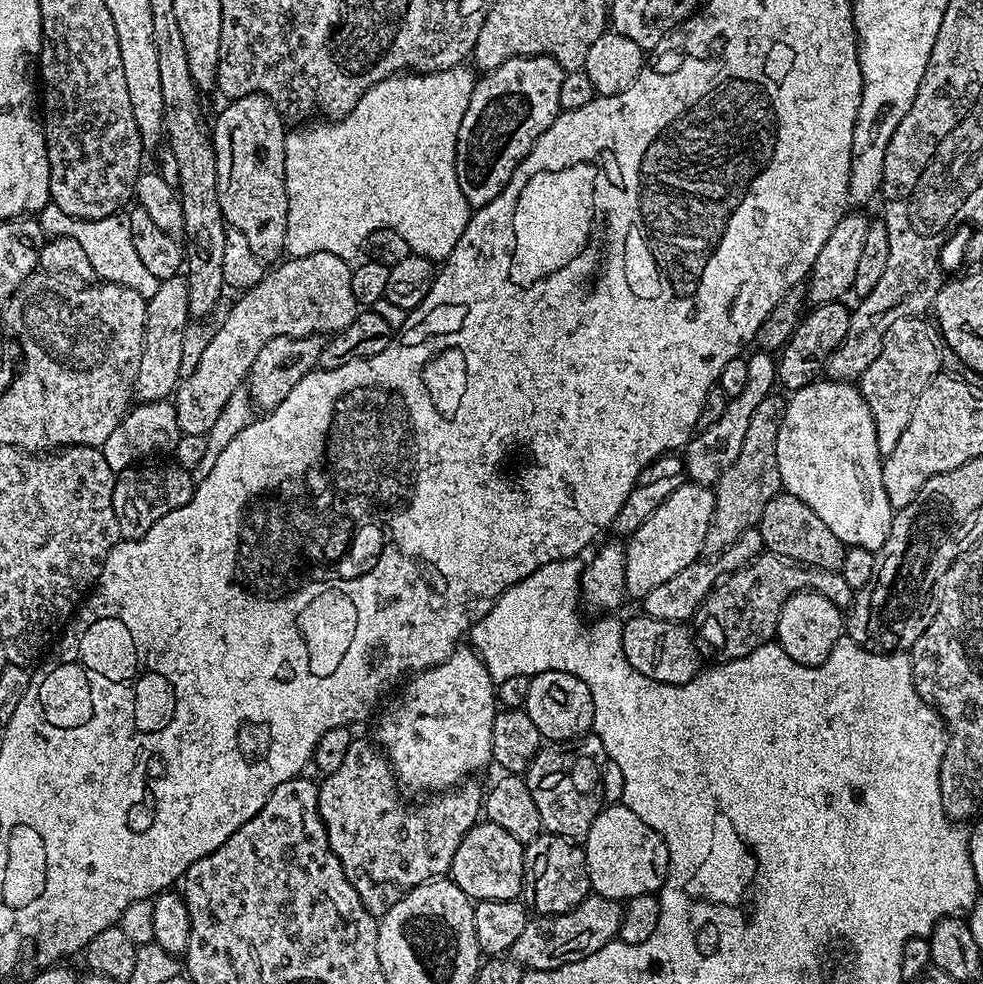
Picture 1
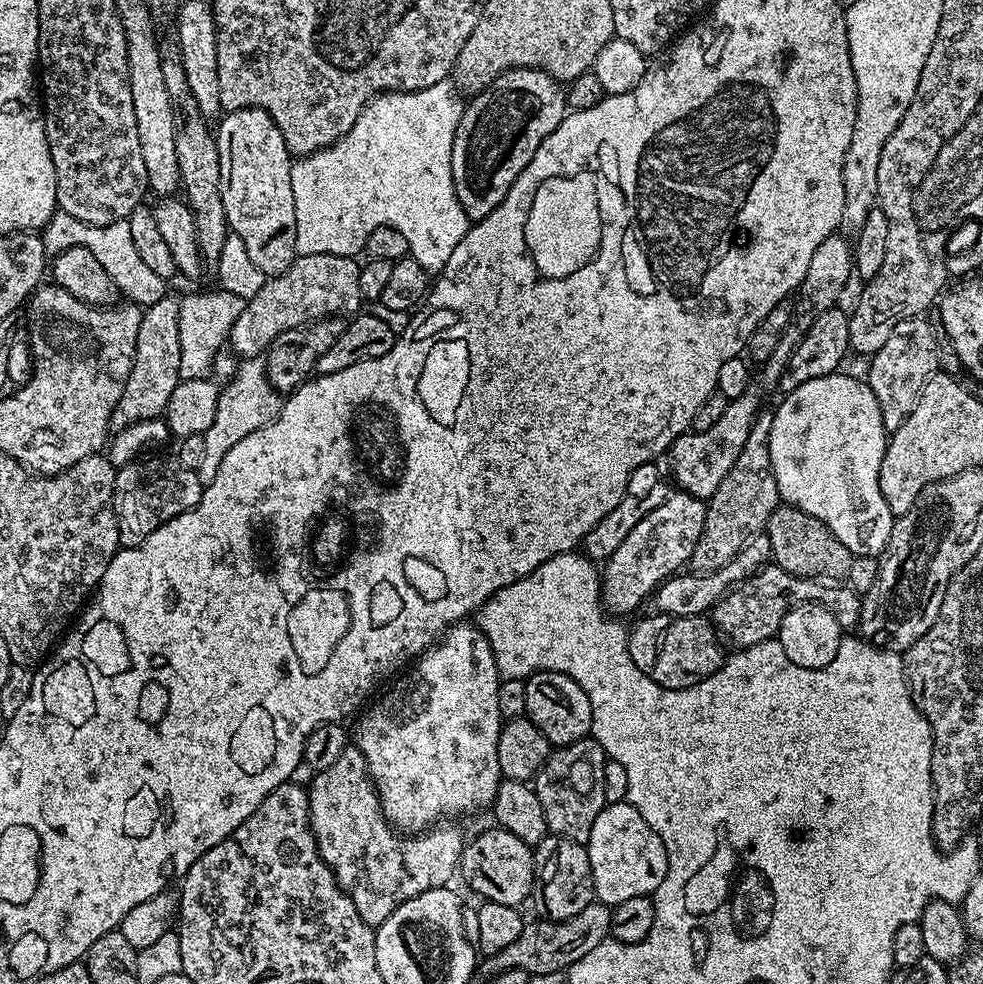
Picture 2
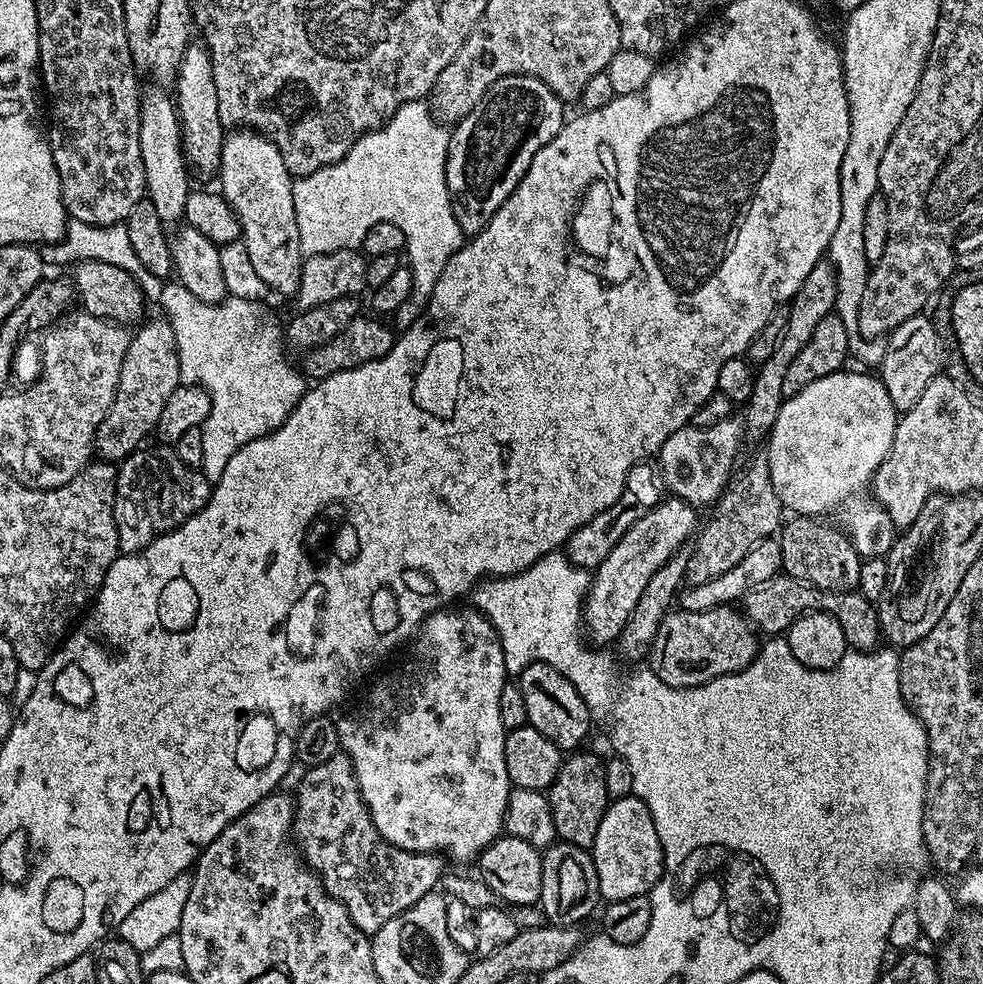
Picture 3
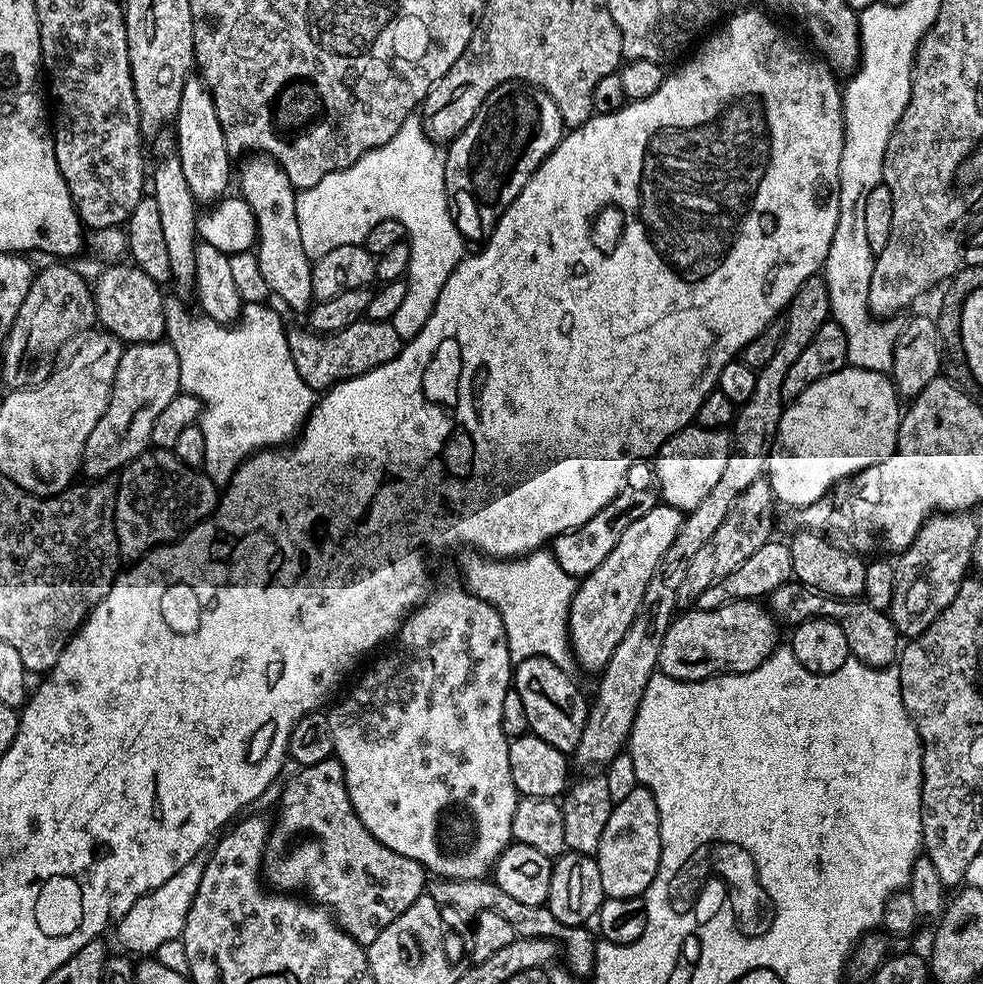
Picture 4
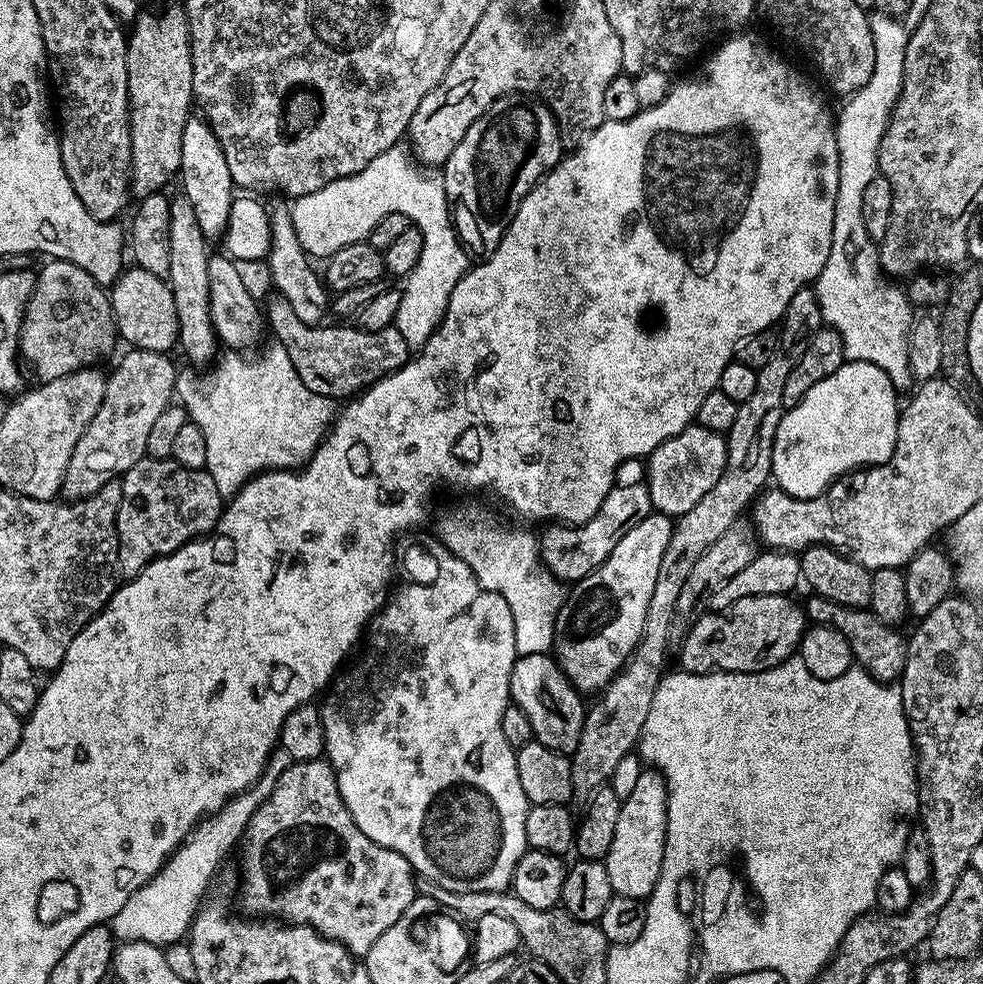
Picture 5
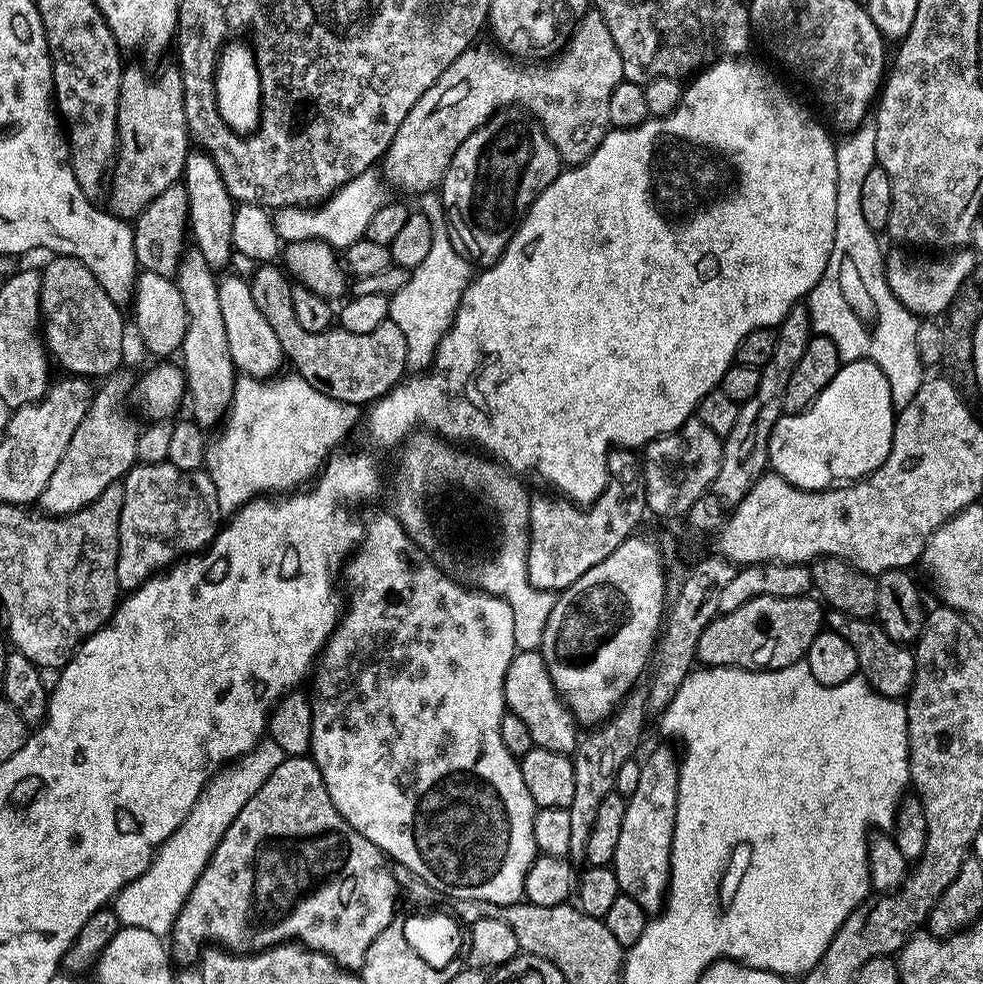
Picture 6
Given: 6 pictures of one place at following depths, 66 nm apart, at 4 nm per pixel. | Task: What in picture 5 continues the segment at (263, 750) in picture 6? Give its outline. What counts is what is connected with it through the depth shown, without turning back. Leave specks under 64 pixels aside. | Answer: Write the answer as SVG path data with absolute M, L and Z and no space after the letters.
M277 747L258 783L253 784L248 791L241 792L239 796L232 797L213 816L205 816L192 829L183 844L168 857L163 870L134 894L130 894L126 906L122 906L122 910L118 910L118 914L112 917L110 927L117 941L133 940L167 946L181 943L189 935L192 922L202 907L202 901L213 887L212 879L215 878L220 863L227 858L232 847L237 847L254 810L275 790L278 778L293 762L284 748Z

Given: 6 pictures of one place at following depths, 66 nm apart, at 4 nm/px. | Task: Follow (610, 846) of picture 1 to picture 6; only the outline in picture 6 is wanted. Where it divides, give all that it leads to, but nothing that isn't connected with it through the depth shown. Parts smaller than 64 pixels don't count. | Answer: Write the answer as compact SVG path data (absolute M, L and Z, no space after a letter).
M656 748L648 756L648 761L645 759L641 763L640 769L642 775L638 778L638 787L634 789L634 794L627 797L628 805L626 806L626 818L622 818L622 834L618 837L618 850L614 850L614 858L612 859L611 867L614 869L618 878L618 886L621 893L630 898L634 898L634 902L638 902L638 906L642 906L642 910L649 914L656 914L663 909L668 895L668 871L672 865L672 835L674 834L674 826L676 825L676 803L678 802L678 774L680 766L678 763L677 753L672 753L668 748Z

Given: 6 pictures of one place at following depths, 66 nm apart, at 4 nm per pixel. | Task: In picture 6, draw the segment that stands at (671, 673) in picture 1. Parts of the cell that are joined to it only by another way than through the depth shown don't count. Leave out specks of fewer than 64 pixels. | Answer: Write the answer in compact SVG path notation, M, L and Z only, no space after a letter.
M805 594L778 598L750 598L738 610L717 615L702 630L696 650L697 661L709 668L751 668L778 670L801 663L810 650L810 642L826 624L826 608L815 595Z

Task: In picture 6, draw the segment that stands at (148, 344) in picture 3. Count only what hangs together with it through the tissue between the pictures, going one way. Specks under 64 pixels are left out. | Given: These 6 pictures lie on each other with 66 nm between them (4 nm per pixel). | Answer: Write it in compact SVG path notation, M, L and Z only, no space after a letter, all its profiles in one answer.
M127 370L112 372L103 377L101 388L95 389L90 410L86 410L86 418L78 422L78 430L74 430L74 438L70 438L70 446L66 446L66 454L58 462L54 474L50 474L50 482L46 482L46 490L42 490L38 501L41 513L49 516L68 516L85 508L110 482L121 479L137 463L138 434L141 425L136 424L134 417L128 413L124 405L124 396L131 397L134 392L134 376Z

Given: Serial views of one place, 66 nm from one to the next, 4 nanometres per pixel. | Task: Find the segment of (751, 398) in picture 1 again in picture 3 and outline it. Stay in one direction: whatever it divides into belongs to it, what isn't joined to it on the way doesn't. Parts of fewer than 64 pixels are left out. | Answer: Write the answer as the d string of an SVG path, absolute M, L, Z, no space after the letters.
M736 418L705 428L685 426L674 430L674 434L670 434L666 442L662 442L658 453L658 472L662 477L663 487L668 487L668 492L673 497L685 500L690 505L715 505L734 475L736 455L740 452L743 440L744 425Z

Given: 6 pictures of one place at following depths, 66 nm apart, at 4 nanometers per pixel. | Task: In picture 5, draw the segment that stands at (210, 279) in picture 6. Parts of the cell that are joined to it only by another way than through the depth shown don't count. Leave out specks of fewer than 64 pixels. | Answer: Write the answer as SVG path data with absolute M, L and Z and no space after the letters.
M183 194L171 197L170 206L170 270L167 274L168 289L174 294L174 310L178 310L179 347L184 347L189 365L208 366L217 359L218 341L210 312L210 277L208 258L210 242L198 227L197 217L190 202Z

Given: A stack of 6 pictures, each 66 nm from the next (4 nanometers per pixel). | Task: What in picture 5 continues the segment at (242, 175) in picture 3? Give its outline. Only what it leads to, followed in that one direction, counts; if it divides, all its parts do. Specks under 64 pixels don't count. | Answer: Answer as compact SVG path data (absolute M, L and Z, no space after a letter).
M276 204L268 208L270 222L270 234L272 244L266 257L268 272L272 275L272 284L276 287L275 291L286 302L290 302L290 310L306 326L321 327L325 323L324 319L330 316L330 292L326 287L321 273L312 269L313 261L307 250L302 248L302 243L298 242L298 234L294 231L294 222L289 205Z

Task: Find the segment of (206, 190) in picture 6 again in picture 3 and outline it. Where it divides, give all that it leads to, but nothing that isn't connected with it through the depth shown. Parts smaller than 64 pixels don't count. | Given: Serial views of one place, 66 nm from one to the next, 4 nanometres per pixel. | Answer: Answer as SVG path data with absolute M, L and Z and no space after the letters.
M190 42L182 56L174 85L175 104L180 115L185 160L196 173L215 175L220 169L221 148L226 130L218 116L218 90L208 47L203 42Z

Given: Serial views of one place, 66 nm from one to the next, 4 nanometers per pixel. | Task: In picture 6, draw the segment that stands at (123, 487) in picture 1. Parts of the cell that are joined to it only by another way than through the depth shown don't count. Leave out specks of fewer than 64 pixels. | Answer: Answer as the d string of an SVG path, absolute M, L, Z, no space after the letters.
M167 462L137 463L129 472L124 473L122 479L124 501L120 511L120 549L116 573L121 589L131 590L142 587L151 576L172 567L177 560L205 551L221 527L222 513L218 506L218 490L214 490L214 482L210 482L207 471L178 470L178 466Z

